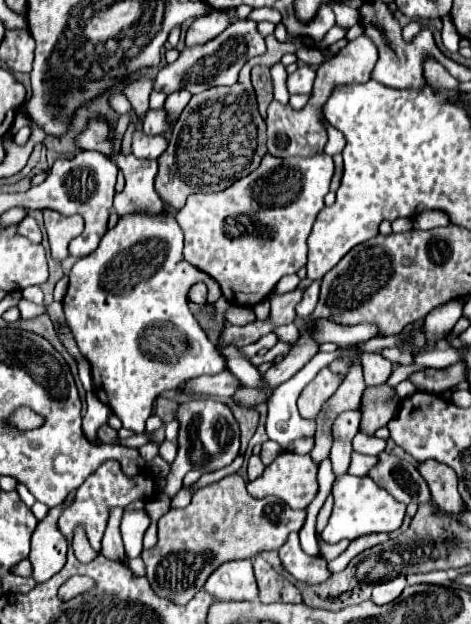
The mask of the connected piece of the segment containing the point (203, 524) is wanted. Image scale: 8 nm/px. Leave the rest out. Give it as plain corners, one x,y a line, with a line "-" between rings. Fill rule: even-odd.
229,474
219,482
199,488
187,508
169,510
165,516
161,516
161,520
157,522
157,544
149,550
143,550
141,554
147,566
147,580
151,582
151,588
157,596
169,598
175,604
187,604
195,596
195,592
203,588
207,576
217,566
229,560
251,558
263,550
279,550
291,532
299,532
303,528
305,518
307,510
293,510
275,496
267,496
261,500
249,496
245,480
239,474

